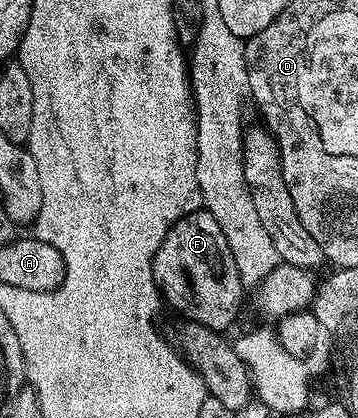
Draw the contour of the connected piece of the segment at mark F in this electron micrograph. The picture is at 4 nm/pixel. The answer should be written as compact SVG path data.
M200 209L181 217L167 231L161 241L161 249L157 249L151 260L153 277L159 286L162 302L167 303L175 311L180 311L186 322L196 323L210 331L226 332L226 327L235 323L239 315L239 306L243 303L245 288L237 273L237 265L233 261L233 253L229 249L229 241L225 241L225 233L221 233L221 225L213 221L213 217L205 209Z

